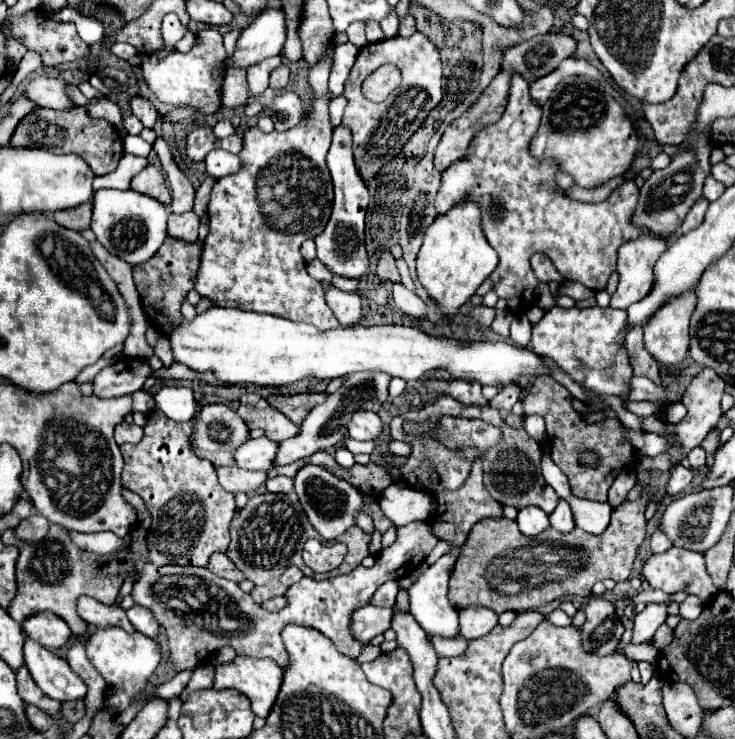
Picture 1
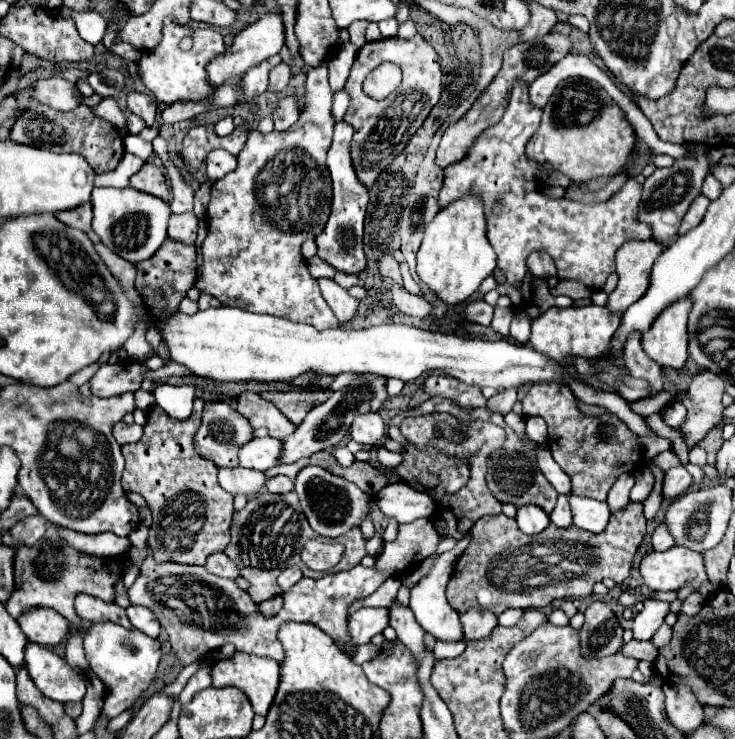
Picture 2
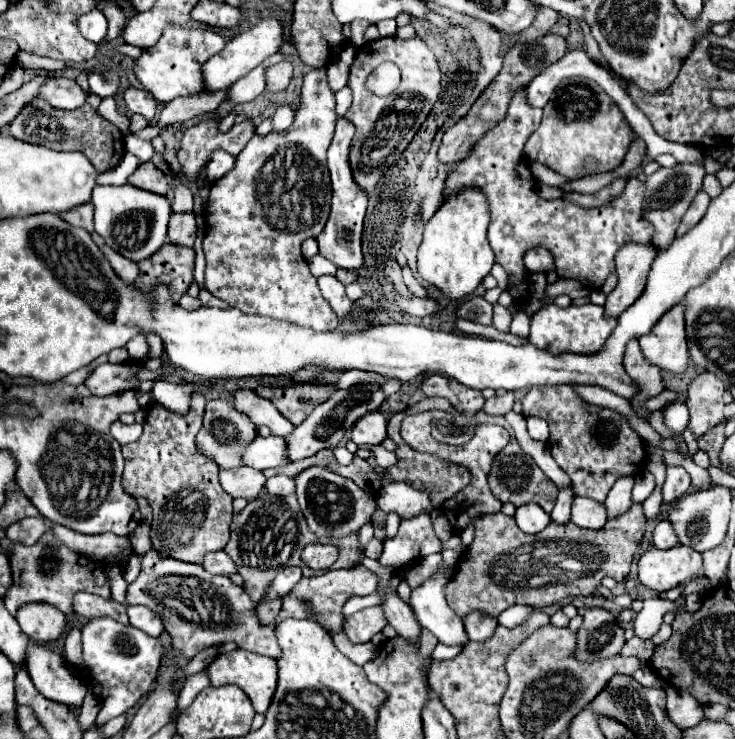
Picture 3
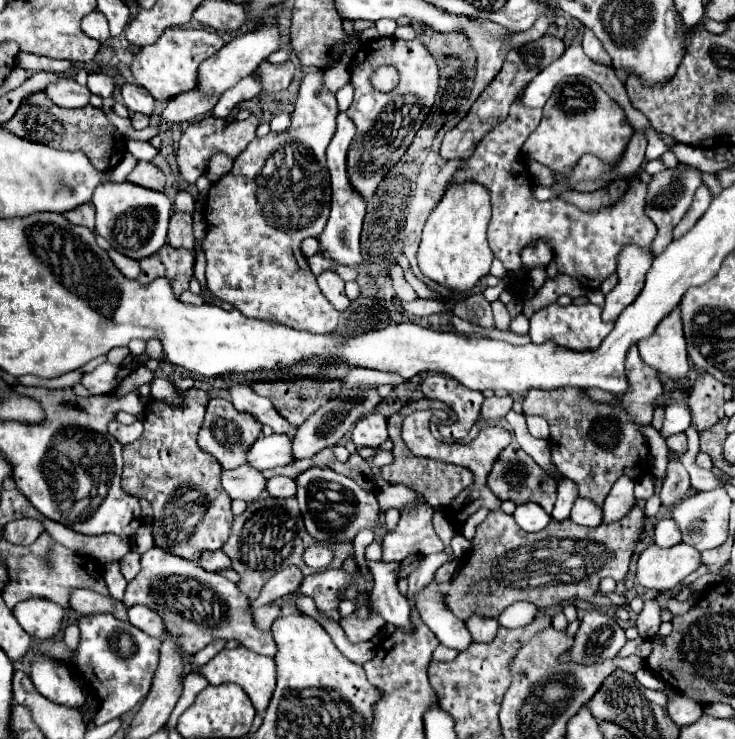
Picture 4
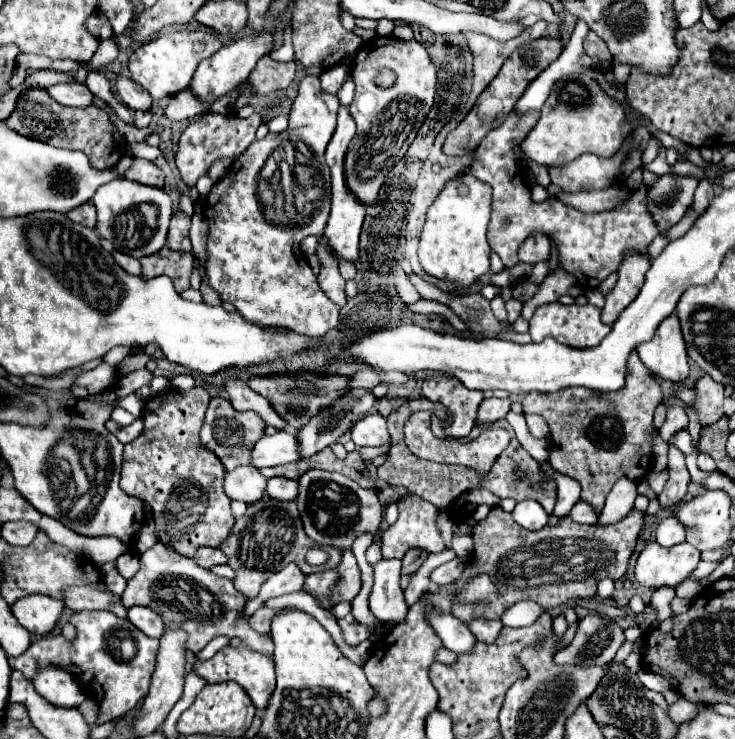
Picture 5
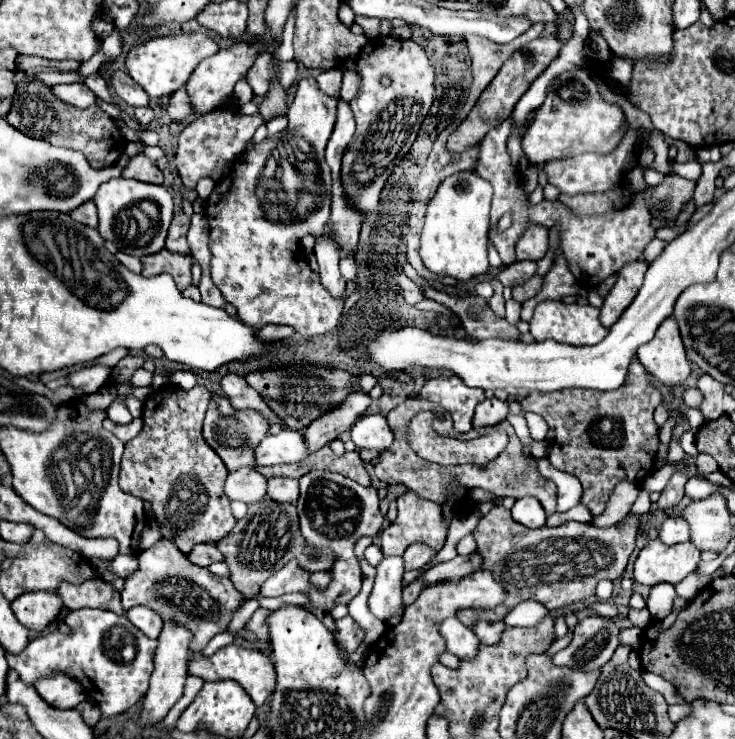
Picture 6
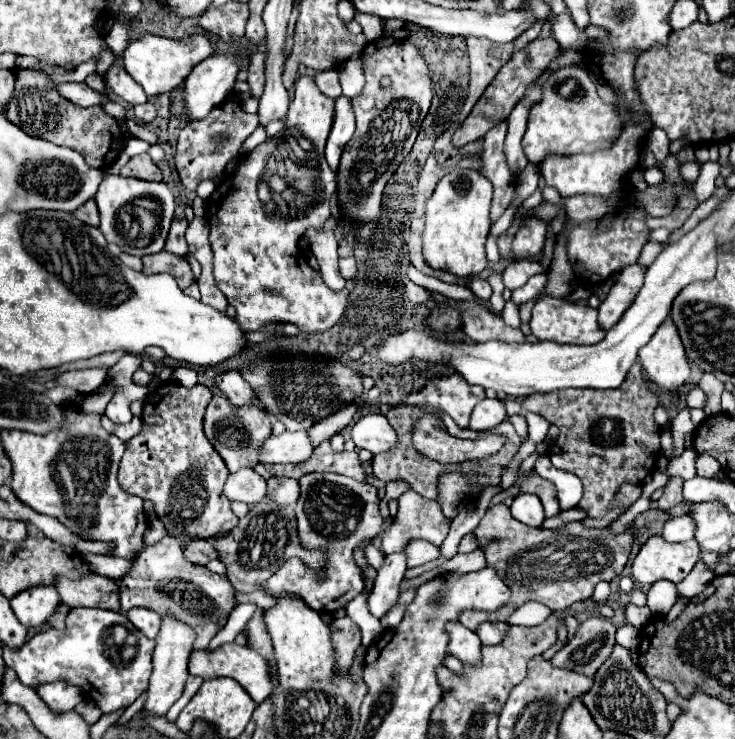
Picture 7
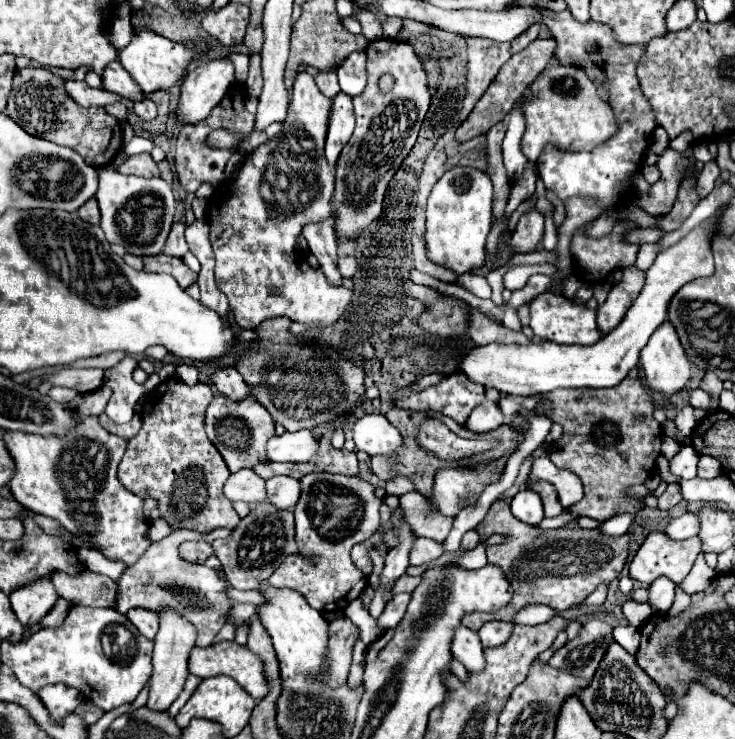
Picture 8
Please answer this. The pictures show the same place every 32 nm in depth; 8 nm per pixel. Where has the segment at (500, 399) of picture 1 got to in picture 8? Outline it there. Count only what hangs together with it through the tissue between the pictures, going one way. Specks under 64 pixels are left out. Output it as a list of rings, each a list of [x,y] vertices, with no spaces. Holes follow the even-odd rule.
[[[484,400],[484,404],[478,404],[472,410],[472,414],[470,414],[470,418],[466,420],[464,426],[474,434],[484,434],[484,432],[490,432],[490,430],[498,428],[502,422],[504,422],[504,418],[502,418],[502,412],[500,412],[498,404],[490,402],[490,400]]]

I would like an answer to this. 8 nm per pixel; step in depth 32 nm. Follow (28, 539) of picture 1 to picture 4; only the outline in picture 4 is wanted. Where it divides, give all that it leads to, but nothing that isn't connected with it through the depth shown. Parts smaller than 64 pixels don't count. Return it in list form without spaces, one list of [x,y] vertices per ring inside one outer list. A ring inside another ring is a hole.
[[[14,520],[4,526],[2,534],[10,544],[28,546],[38,538],[40,532],[42,532],[40,520]]]

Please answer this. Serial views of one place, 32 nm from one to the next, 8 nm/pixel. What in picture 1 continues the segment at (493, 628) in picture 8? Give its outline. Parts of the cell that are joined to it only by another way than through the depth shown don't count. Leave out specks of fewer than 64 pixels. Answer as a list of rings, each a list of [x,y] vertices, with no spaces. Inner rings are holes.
[[[470,606],[466,610],[460,610],[458,614],[460,614],[460,634],[466,640],[482,638],[488,632],[492,632],[492,628],[498,624],[498,614],[488,608]]]

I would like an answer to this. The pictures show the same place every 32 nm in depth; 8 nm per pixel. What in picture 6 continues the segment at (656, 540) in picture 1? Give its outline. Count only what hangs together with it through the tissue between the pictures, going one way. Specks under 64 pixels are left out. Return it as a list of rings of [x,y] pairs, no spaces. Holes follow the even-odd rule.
[[[666,518],[662,522],[662,528],[660,528],[660,534],[658,538],[664,542],[664,544],[678,544],[678,542],[686,542],[690,538],[690,524],[688,520],[684,518]]]

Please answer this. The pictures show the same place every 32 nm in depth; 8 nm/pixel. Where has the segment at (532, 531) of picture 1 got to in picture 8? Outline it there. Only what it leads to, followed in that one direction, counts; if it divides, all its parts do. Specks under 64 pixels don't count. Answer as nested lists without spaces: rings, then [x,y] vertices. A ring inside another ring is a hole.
[[[522,486],[518,492],[516,492],[516,496],[512,498],[512,502],[510,502],[510,508],[512,508],[512,514],[518,518],[518,520],[522,520],[522,522],[526,522],[526,524],[538,524],[542,518],[544,518],[544,512],[542,512],[542,500],[540,500],[540,496],[534,492],[534,490],[530,490],[528,486]]]

